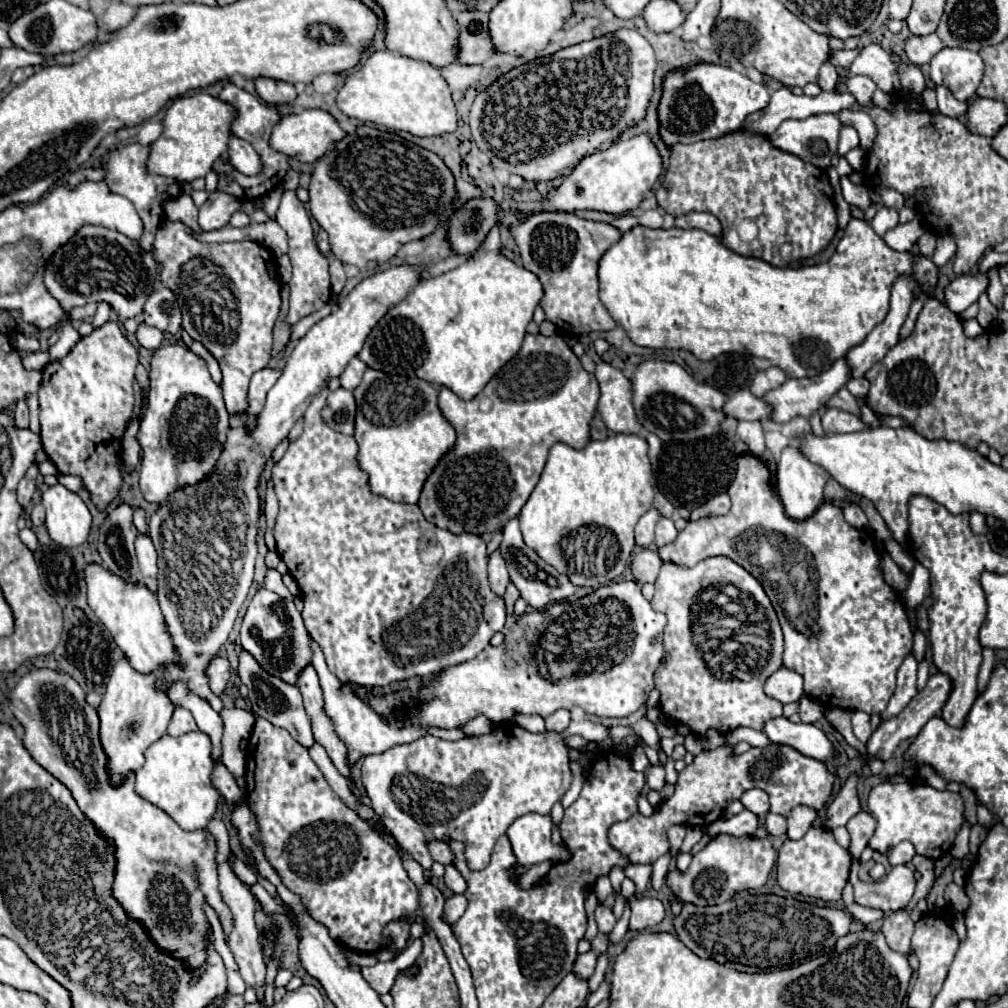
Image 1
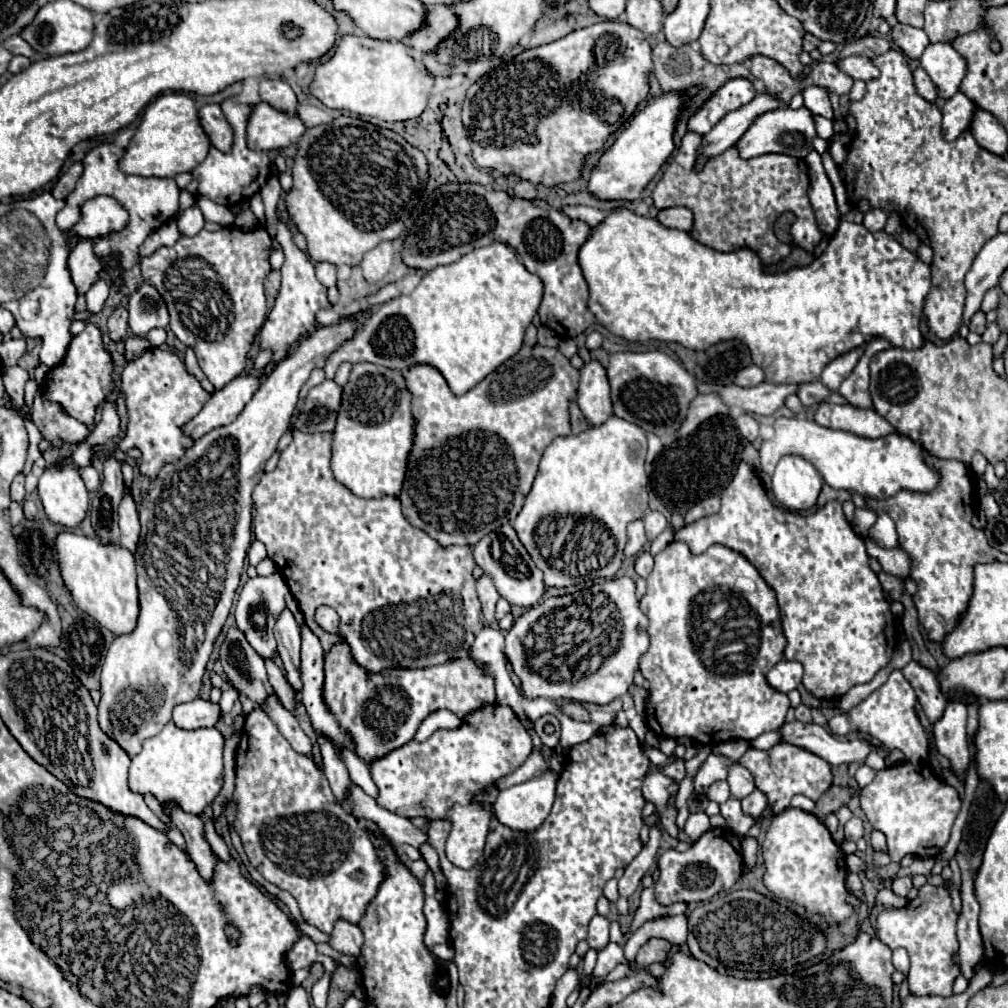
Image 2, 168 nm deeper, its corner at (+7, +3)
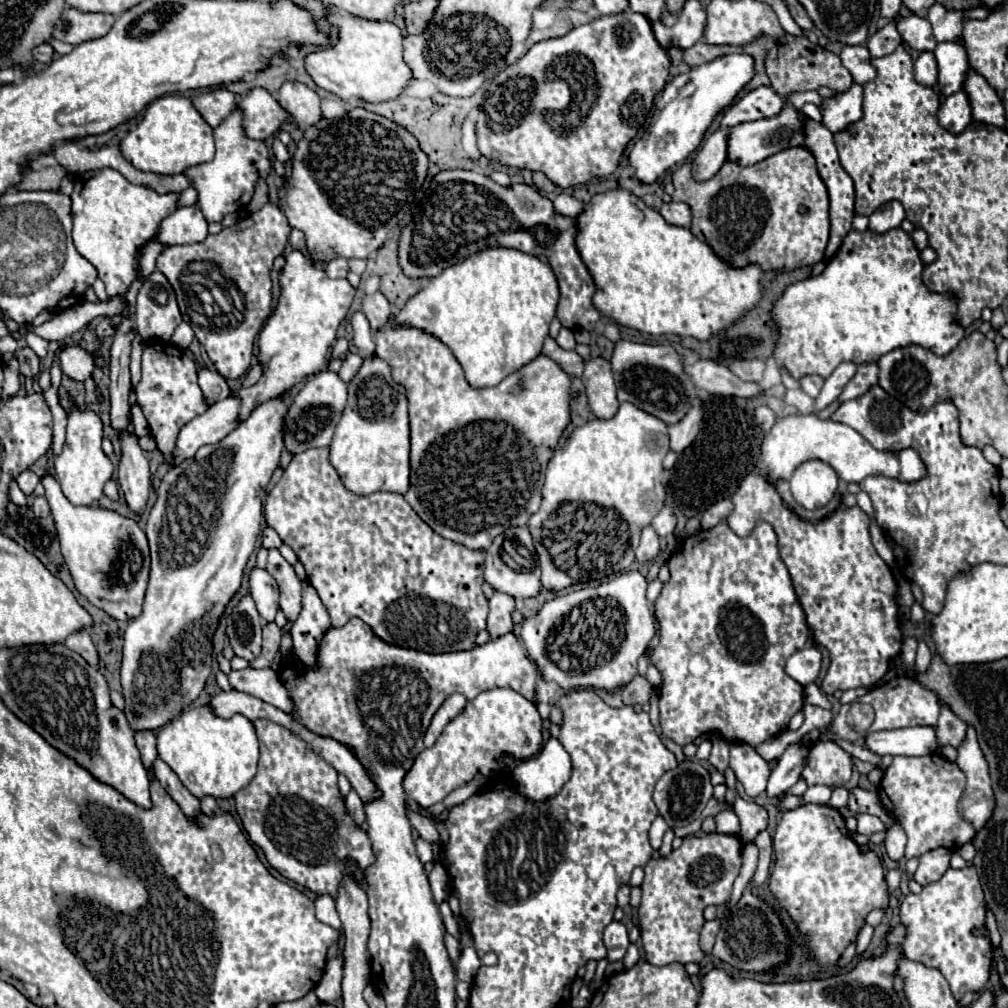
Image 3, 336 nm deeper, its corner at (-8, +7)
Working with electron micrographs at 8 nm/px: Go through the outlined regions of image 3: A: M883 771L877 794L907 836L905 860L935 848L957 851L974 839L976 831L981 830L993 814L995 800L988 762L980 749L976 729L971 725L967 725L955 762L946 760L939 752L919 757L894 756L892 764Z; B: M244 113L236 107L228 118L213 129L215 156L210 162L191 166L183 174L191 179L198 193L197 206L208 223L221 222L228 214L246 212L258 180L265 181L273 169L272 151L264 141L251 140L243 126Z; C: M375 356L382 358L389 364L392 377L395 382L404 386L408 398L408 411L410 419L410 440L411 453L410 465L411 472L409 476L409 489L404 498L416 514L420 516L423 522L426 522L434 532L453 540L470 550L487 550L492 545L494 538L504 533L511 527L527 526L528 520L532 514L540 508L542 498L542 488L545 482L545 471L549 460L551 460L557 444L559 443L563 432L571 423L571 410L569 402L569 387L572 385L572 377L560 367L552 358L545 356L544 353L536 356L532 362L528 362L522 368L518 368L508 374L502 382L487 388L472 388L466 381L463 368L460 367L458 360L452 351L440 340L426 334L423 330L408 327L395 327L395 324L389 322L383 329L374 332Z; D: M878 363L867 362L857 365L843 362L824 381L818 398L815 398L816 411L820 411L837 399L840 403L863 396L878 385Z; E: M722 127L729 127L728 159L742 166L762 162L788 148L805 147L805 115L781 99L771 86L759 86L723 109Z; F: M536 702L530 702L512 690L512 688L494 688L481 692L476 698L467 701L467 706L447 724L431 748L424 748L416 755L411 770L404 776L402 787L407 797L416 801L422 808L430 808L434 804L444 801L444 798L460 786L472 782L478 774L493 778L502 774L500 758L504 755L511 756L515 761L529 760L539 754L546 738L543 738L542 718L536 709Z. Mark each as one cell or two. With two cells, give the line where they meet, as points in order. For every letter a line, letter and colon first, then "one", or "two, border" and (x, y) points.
A: two, border (955, 762), (966, 778), (965, 786), (958, 802), (958, 811), (976, 830)
B: one
C: one
D: two, border (858, 365), (854, 374), (839, 393), (838, 398)
E: two, border (784, 100), (781, 108), (775, 115), (744, 121), (729, 128)
F: one

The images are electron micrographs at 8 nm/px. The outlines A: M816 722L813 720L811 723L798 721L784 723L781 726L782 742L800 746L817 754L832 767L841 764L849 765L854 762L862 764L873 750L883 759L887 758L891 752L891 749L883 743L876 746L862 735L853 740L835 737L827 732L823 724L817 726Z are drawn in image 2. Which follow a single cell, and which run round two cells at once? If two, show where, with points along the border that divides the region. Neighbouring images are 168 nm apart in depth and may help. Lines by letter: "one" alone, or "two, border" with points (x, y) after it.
A: one

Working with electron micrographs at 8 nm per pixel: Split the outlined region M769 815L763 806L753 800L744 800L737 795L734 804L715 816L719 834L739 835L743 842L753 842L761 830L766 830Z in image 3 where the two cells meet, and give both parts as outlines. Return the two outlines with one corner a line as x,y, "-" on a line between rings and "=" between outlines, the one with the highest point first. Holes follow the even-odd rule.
737,795
734,804
729,806
733,809
740,822
740,838
743,842
753,842
754,837
761,830
766,830
769,823
769,815
763,806
759,806
753,800
744,800
=
730,807
724,809
715,816
717,829
719,834
740,835
740,822
738,816

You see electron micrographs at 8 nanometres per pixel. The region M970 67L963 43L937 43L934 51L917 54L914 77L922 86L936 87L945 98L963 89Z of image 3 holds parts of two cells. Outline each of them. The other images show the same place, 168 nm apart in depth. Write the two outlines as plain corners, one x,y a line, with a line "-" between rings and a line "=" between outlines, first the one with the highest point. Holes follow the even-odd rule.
937,43
933,53
938,66
936,88
942,98
962,90
971,67
963,43
=
933,51
917,54
914,64
914,77
922,86
936,87
938,82
938,66

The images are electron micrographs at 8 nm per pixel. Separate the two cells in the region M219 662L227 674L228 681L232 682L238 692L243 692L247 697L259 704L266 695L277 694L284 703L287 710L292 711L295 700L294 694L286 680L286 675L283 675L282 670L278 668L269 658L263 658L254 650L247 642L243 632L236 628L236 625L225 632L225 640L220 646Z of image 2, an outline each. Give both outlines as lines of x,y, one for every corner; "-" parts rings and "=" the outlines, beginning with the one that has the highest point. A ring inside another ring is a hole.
236,625
225,632
225,640
220,646
219,662
227,674
228,681
232,682
238,692
243,692
247,697
259,704
266,695
274,694
267,678
264,658
254,650
247,642
243,632
236,628
=
264,658
264,664
267,678
271,687
273,687
274,693
277,694
277,696
281,699
281,702
284,703
285,708
292,711
295,700
289,681
286,680
286,675
283,675
282,670
274,664
272,659

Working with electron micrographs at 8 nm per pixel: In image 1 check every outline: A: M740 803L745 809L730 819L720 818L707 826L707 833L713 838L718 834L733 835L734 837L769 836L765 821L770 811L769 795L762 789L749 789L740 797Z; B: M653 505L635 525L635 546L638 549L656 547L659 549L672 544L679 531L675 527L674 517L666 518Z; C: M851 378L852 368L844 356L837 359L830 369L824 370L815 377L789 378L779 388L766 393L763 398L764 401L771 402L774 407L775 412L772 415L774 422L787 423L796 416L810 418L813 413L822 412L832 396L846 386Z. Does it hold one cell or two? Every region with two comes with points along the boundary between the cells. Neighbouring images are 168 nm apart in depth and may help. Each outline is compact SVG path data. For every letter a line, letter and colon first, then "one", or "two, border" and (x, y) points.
A: two, border (745, 808), (756, 817), (758, 823), (753, 833), (754, 835)
B: two, border (662, 516), (654, 527), (654, 544)
C: one

